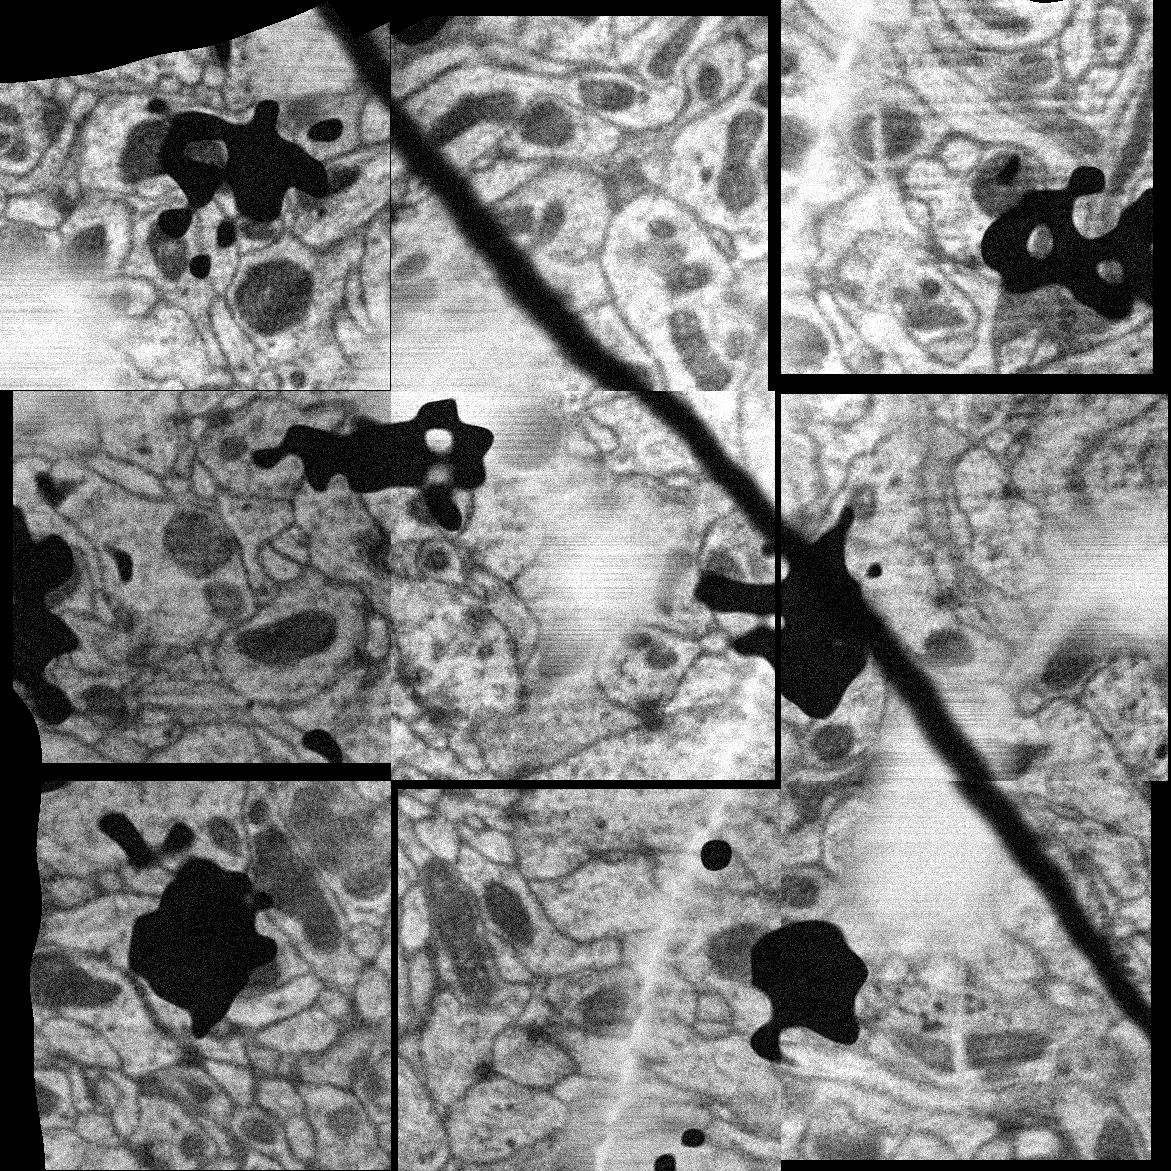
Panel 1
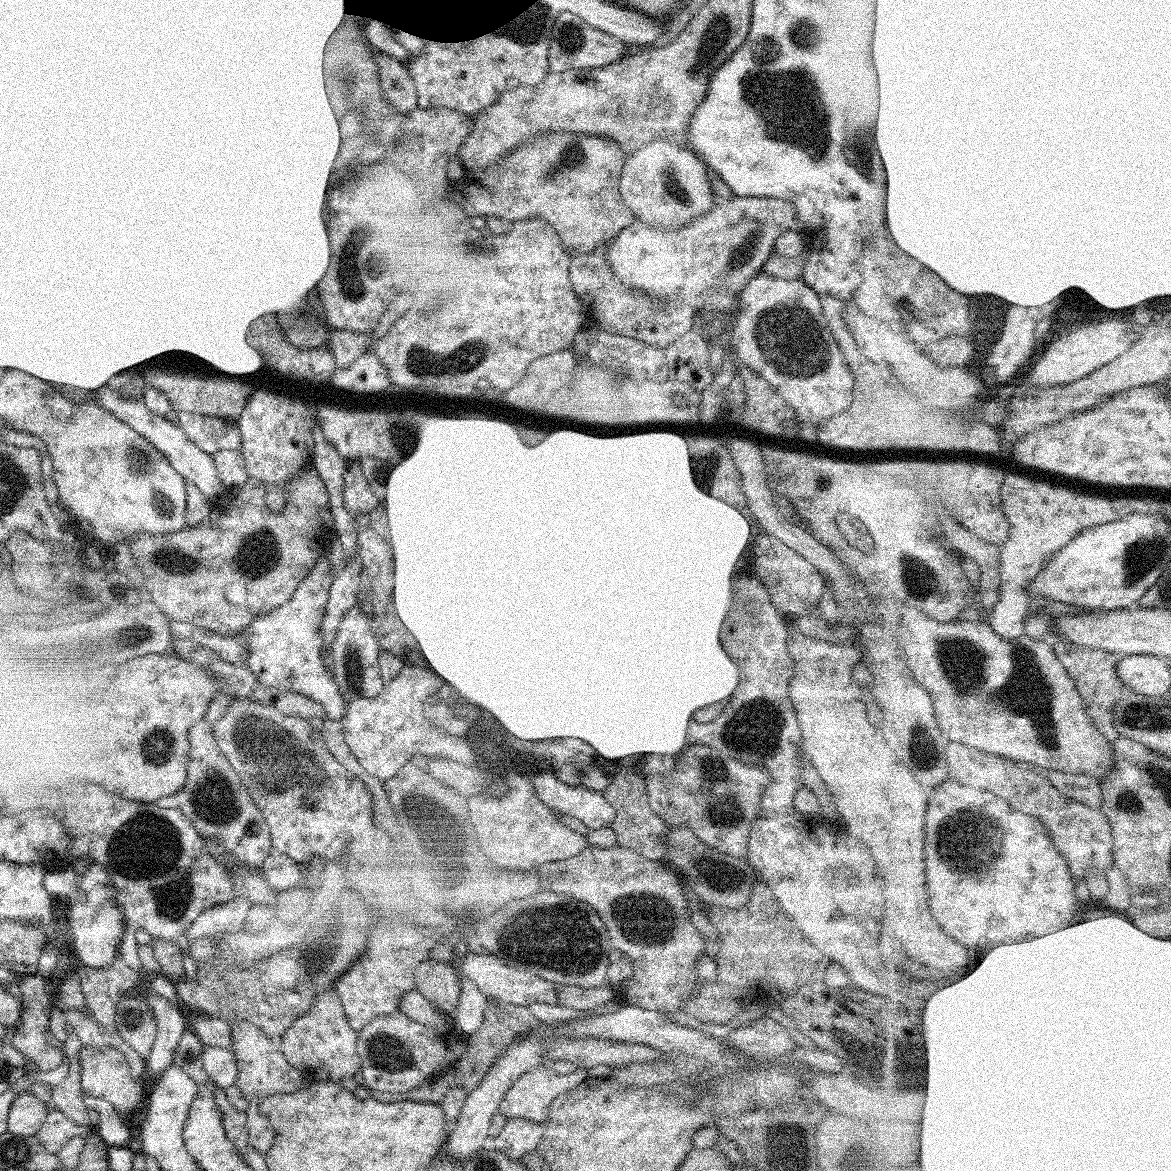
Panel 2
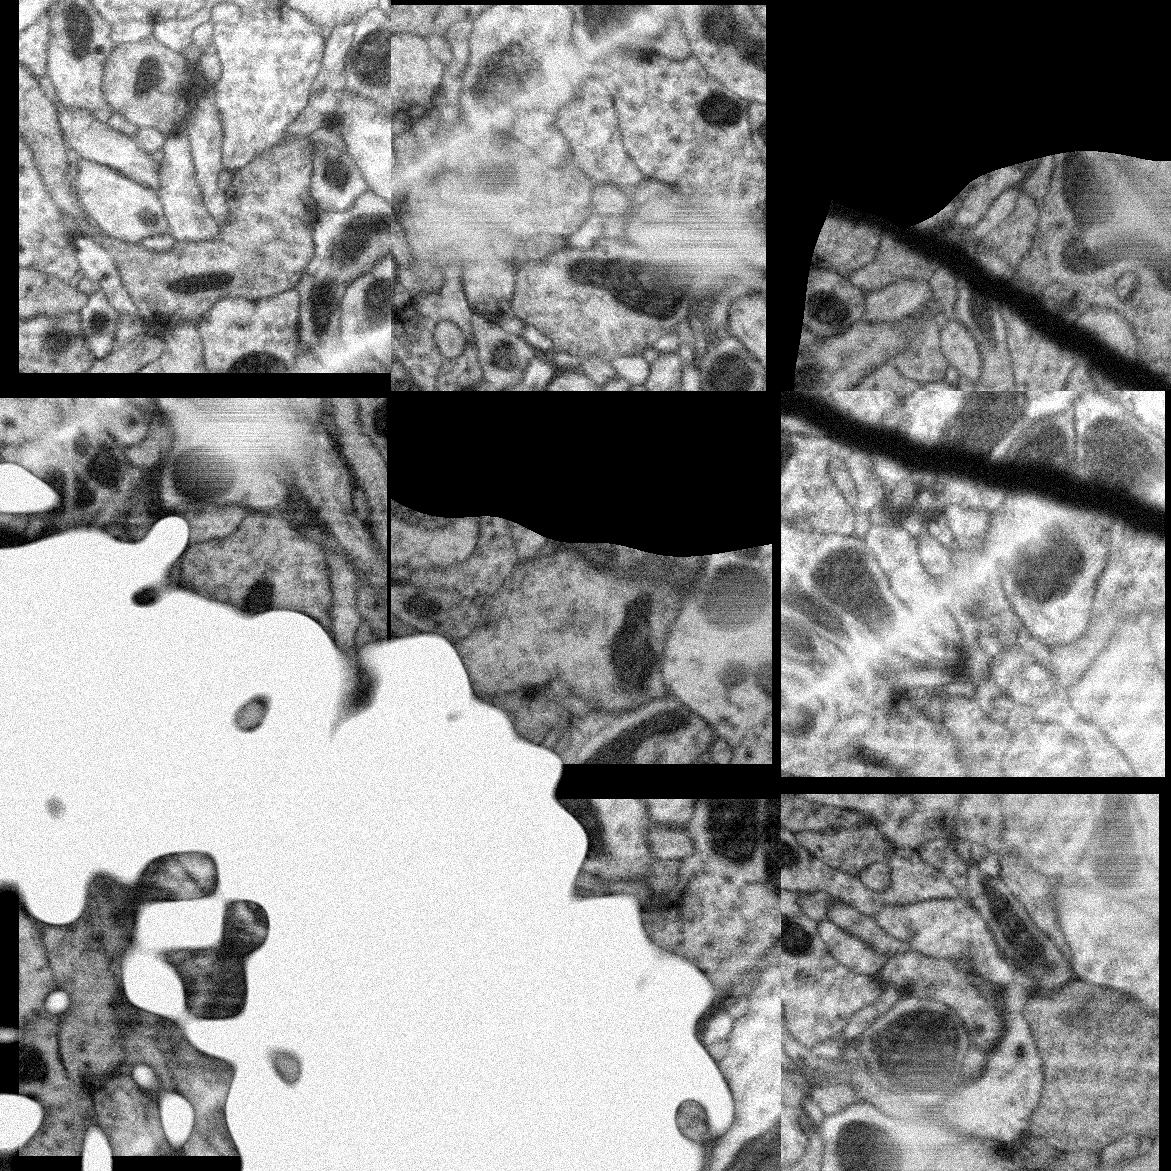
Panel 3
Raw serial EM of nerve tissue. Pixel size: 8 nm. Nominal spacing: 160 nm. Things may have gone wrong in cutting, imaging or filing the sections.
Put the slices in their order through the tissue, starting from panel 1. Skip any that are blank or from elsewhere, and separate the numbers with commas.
1, 2, 3

